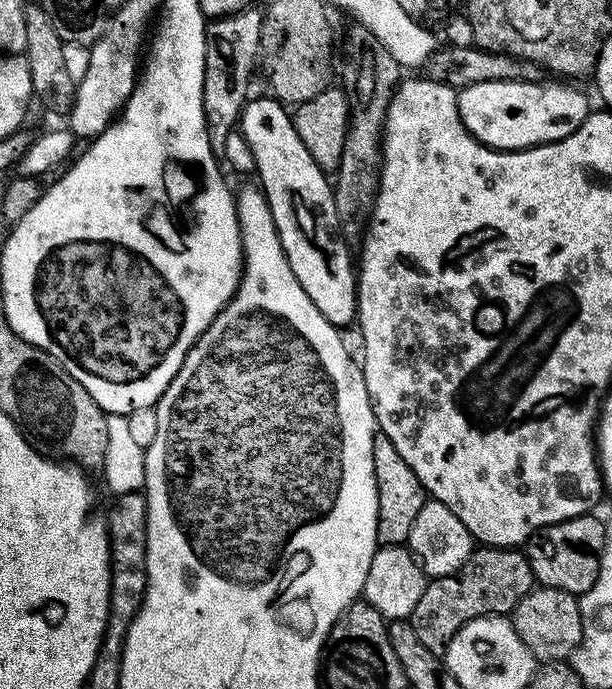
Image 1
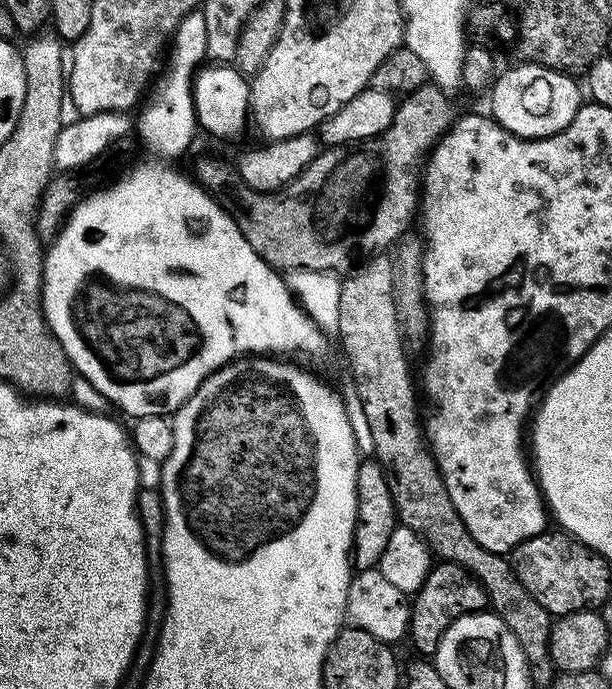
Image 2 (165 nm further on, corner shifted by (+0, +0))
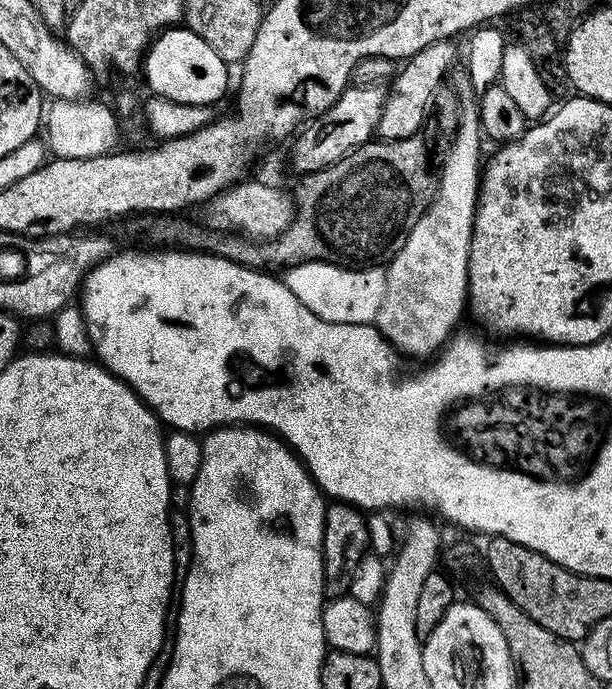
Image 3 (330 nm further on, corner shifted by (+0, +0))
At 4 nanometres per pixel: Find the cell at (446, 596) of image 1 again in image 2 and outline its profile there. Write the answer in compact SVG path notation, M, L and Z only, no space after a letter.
M437 563L422 586L411 597L408 631L410 640L417 648L419 655L424 658L435 657L436 644L442 634L458 618L469 616L475 612L482 612L488 608L486 590L462 566L457 564Z

